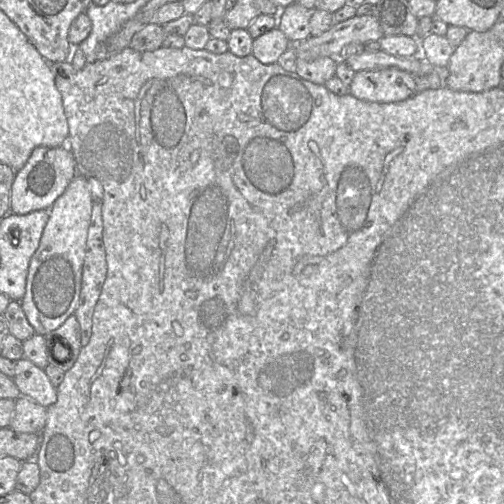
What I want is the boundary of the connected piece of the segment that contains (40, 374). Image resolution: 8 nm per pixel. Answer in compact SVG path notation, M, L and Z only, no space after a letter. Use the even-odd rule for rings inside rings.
M28 359L16 361L13 379L21 396L26 396L46 408L56 402L57 387L53 386L44 369Z

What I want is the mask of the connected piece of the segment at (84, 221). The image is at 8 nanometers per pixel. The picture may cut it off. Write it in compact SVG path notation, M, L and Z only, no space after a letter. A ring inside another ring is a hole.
M76 175L49 209L40 244L32 255L22 309L36 334L46 335L74 314L80 296L92 200L87 179Z

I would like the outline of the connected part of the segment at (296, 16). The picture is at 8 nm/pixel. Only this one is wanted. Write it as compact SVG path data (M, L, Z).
M297 2L280 11L277 27L286 35L291 45L311 36L311 13L312 11L304 8Z

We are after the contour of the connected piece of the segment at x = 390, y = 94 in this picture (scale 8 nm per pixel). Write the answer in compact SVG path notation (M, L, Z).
M397 68L358 71L354 74L349 92L365 101L399 102L417 93L413 77L410 73Z

